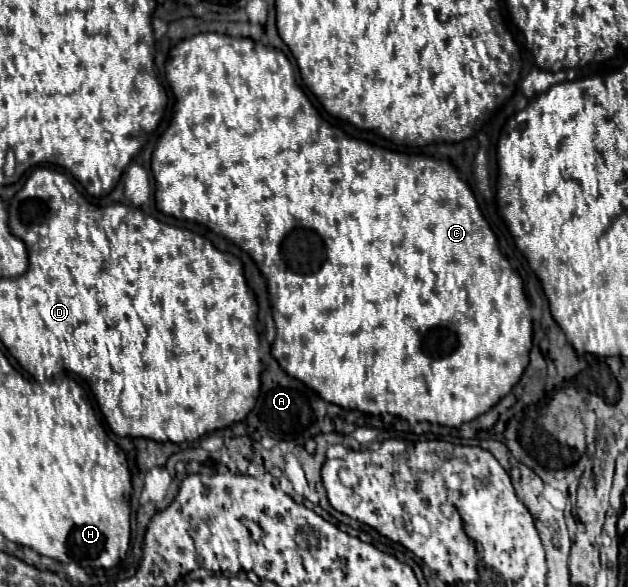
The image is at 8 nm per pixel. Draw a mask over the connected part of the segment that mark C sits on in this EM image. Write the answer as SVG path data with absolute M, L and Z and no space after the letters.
M197 34L193 38L181 40L169 54L167 64L165 64L165 74L167 80L171 84L171 90L175 94L175 112L173 112L173 120L169 124L169 128L163 132L163 136L159 138L155 150L153 150L153 158L151 158L151 170L155 176L155 202L157 208L169 216L181 218L181 220L191 220L197 224L207 226L209 230L229 238L231 242L235 242L237 246L241 246L259 266L259 270L263 272L263 276L267 278L267 286L269 286L269 294L271 294L271 304L273 304L273 320L277 326L277 338L273 342L271 354L273 358L279 362L279 366L293 378L305 382L309 388L313 388L323 400L333 402L337 406L343 406L347 410L361 410L367 414L391 414L391 416L401 416L405 420L427 420L427 422L437 422L437 424L445 424L445 426L461 426L463 422L469 422L481 414L485 414L491 406L495 406L503 396L509 394L509 390L519 382L525 366L529 364L529 350L531 350L531 336L533 336L533 324L531 324L531 312L529 312L529 300L523 292L523 280L521 276L511 268L511 264L507 262L507 258L501 254L499 244L497 244L497 236L491 230L489 222L485 220L483 212L479 210L479 204L475 200L475 194L471 192L471 188L459 178L457 168L443 158L429 158L429 156L417 156L417 154L405 154L405 152L395 152L395 150L387 150L381 146L373 146L365 140L357 140L351 138L345 130L335 128L333 124L325 122L317 108L311 104L311 100L307 98L307 94L301 90L301 86L295 80L293 74L293 66L287 60L287 56L277 50L277 48L267 48L263 44L257 44L251 38L231 38L225 34Z

